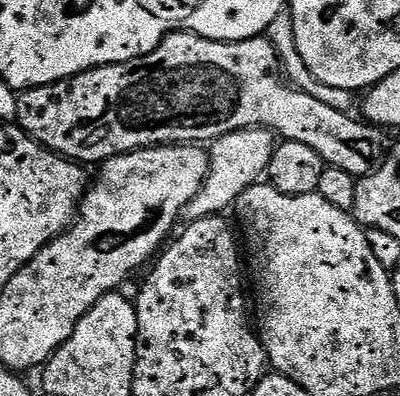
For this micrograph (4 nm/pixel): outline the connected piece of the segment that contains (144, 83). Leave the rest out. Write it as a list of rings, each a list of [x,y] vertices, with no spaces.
[[[174,32],[163,38],[161,44],[153,52],[143,57],[137,57],[134,61],[125,61],[124,63],[116,63],[115,65],[101,65],[63,81],[21,90],[18,93],[18,120],[16,124],[33,141],[40,143],[43,149],[48,149],[52,153],[58,153],[61,157],[69,157],[71,161],[79,163],[87,163],[86,161],[101,163],[107,161],[109,157],[119,157],[137,149],[150,149],[153,145],[213,143],[218,138],[229,133],[235,133],[241,129],[257,129],[261,127],[269,129],[271,133],[277,135],[279,138],[295,141],[296,143],[308,143],[308,147],[312,147],[312,151],[316,151],[316,155],[320,155],[320,159],[325,161],[329,168],[348,171],[348,175],[352,175],[357,179],[366,177],[378,168],[384,156],[384,148],[382,149],[382,136],[384,136],[384,133],[381,128],[375,127],[365,120],[359,119],[357,116],[355,117],[350,113],[336,111],[336,107],[328,107],[328,103],[320,103],[320,99],[316,99],[311,93],[306,93],[303,89],[299,89],[293,84],[288,83],[283,70],[280,68],[278,53],[272,47],[269,36],[253,37],[247,41],[209,41],[206,37],[197,37],[195,34]]]

